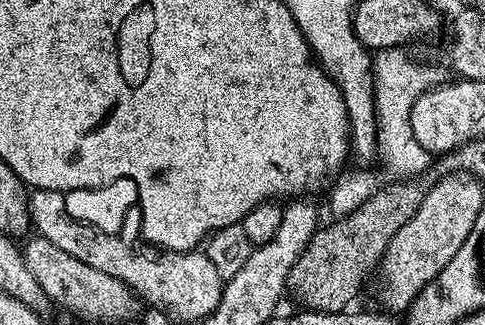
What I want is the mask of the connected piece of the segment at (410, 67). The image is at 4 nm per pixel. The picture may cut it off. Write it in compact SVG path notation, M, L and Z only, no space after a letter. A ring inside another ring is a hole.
M395 48L392 50L380 50L377 51L373 55L372 58L372 65L374 68L374 115L378 117L378 138L376 141L377 149L382 149L382 162L386 165L386 170L390 173L389 177L394 180L406 180L409 179L411 176L422 176L425 175L427 172L426 169L431 169L432 166L432 155L425 150L423 146L419 144L416 140L416 136L412 136L412 120L410 117L412 116L412 104L416 104L416 100L422 95L424 92L428 92L433 88L433 86L440 86L444 81L444 75L441 74L440 71L437 70L434 66L425 66L422 62L413 62L412 59L409 58L408 55L405 54L405 49L402 48Z

